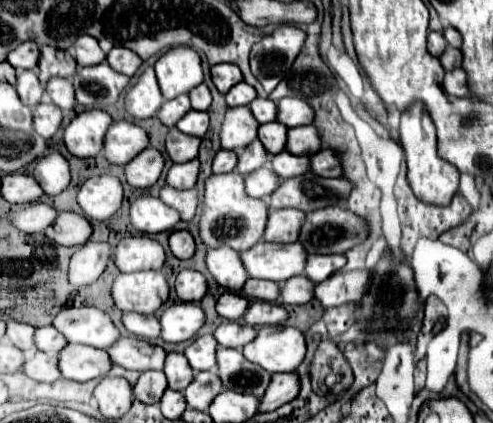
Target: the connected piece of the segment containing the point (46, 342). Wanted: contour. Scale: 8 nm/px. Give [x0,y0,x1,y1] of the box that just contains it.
[33,327,65,353]

